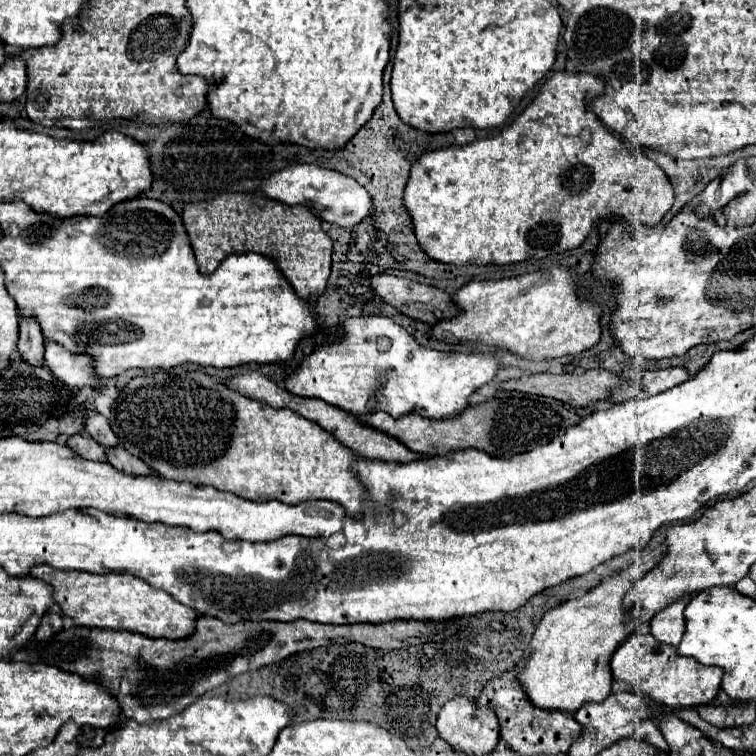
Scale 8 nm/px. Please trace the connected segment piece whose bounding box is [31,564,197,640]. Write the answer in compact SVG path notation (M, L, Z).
M47 564L35 566L31 576L49 582L55 590L55 602L61 606L63 614L71 616L77 626L87 628L111 628L139 632L147 638L167 638L179 640L195 632L197 612L183 606L171 594L161 588L151 588L145 580L131 574L91 574L91 572L63 572Z

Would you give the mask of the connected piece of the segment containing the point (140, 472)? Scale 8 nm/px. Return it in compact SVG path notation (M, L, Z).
M121 446L107 448L105 452L107 452L107 458L109 458L109 464L115 466L117 470L129 474L129 476L153 476L155 474L145 462L141 462L141 458L135 458L127 450L123 450Z

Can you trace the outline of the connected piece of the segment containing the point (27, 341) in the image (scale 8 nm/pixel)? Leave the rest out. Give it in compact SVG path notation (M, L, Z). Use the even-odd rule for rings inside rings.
M31 316L19 318L19 352L21 358L27 360L31 366L43 364L43 352L45 352L45 338L41 332L41 326Z

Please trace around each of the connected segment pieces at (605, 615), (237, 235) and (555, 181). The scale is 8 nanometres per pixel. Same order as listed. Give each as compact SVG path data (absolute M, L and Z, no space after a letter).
M625 574L605 578L585 596L567 600L541 618L527 650L521 654L523 664L517 668L517 680L533 706L575 714L587 702L603 702L611 694L609 660L627 634L637 630L635 622L623 618L621 602L633 586L633 580L627 580Z
M225 192L213 200L207 202L189 202L183 208L183 224L189 234L197 264L201 274L211 274L225 256L233 252L257 252L263 256L269 256L277 262L281 274L285 280L293 286L299 298L319 296L323 294L329 274L331 274L331 238L321 230L321 220L305 206L295 204L283 204L279 200L267 198L261 192Z
M555 72L541 88L539 96L525 108L525 112L513 122L509 124L505 130L501 130L497 136L491 138L481 138L475 140L471 144L465 146L451 146L445 150L433 150L423 154L411 168L411 176L405 188L405 206L413 218L415 224L415 234L417 234L417 242L419 246L437 262L445 262L445 264L467 264L467 262L475 262L475 264L511 264L511 262L523 262L529 258L547 258L551 254L559 254L565 250L573 250L577 246L583 244L583 240L589 236L589 230L593 226L593 222L597 218L609 216L609 214L619 214L625 216L629 222L635 220L643 220L645 224L657 224L673 206L675 202L675 192L673 192L673 184L669 180L669 176L647 156L639 154L639 152L631 152L631 148L625 146L625 142L615 136L613 132L609 132L599 118L595 116L595 112L591 110L589 103L595 96L603 94L605 84L599 78L593 78L587 72Z

